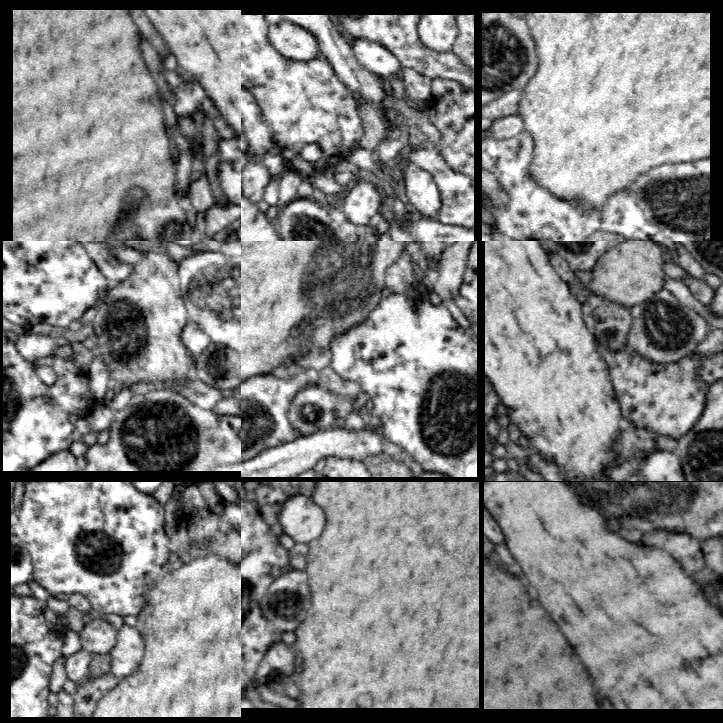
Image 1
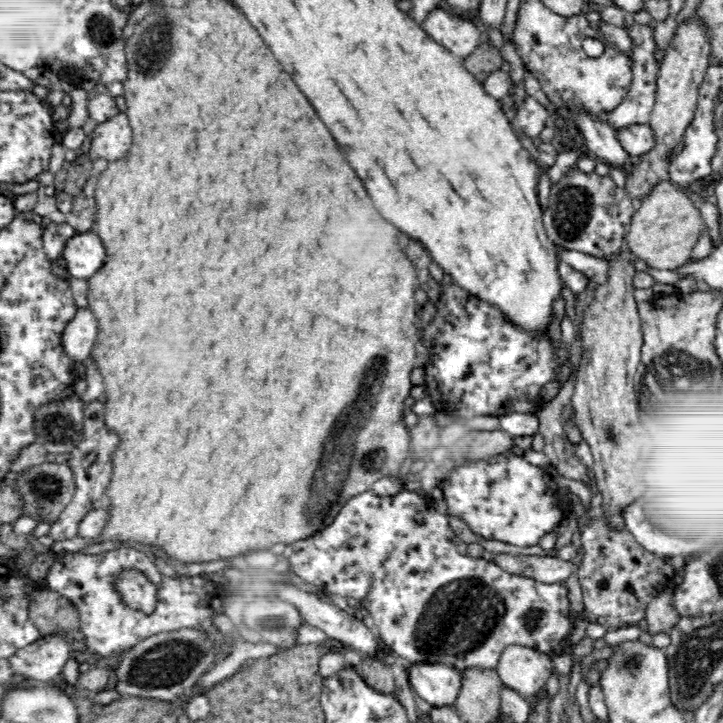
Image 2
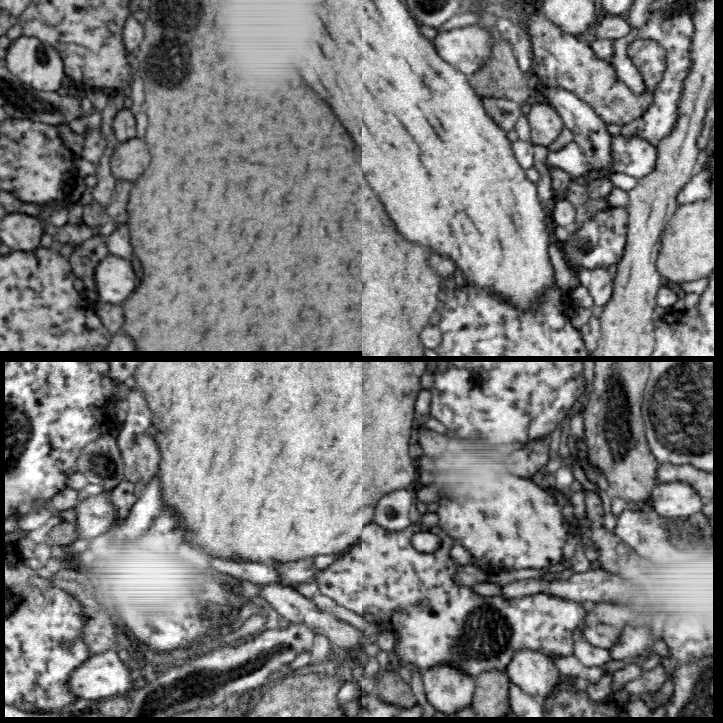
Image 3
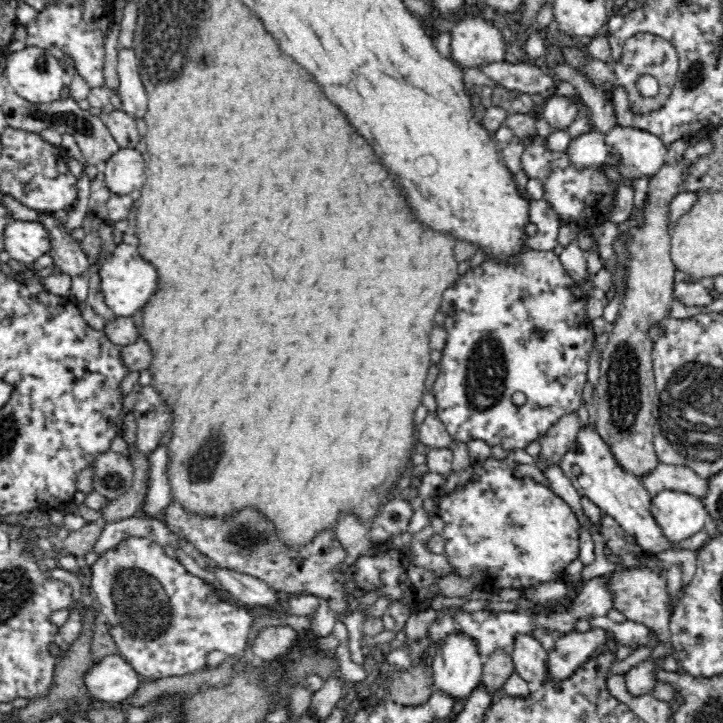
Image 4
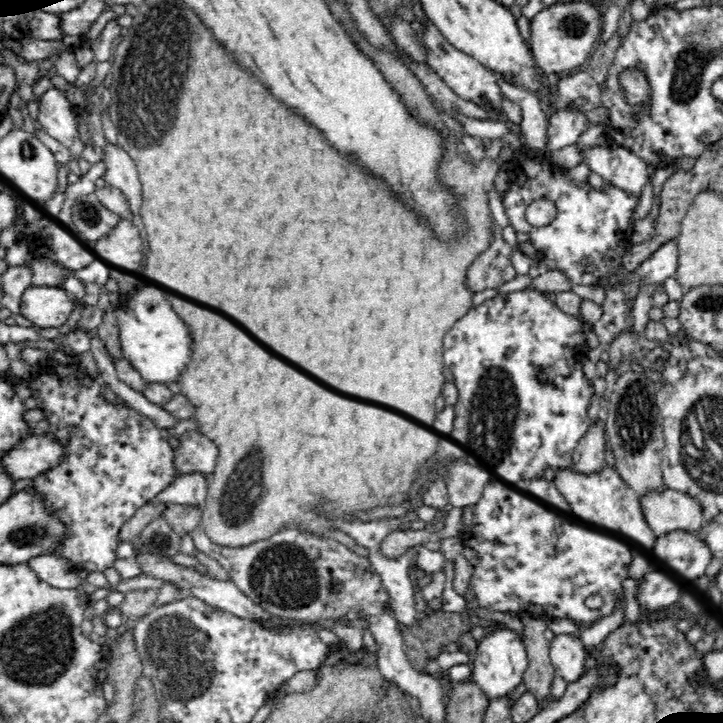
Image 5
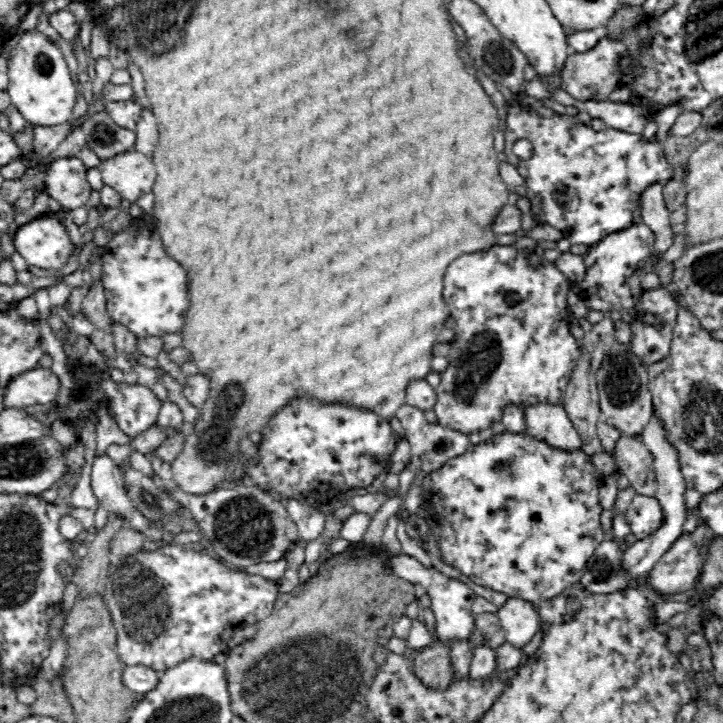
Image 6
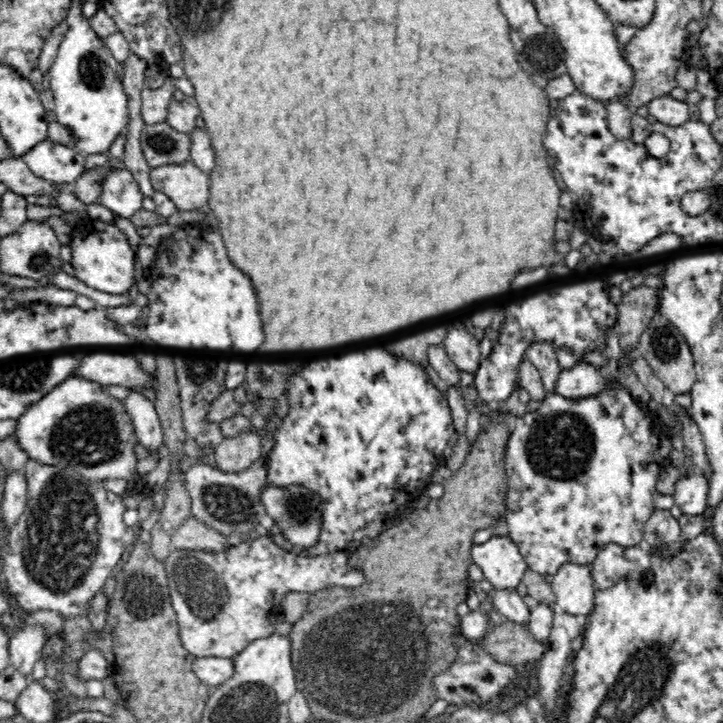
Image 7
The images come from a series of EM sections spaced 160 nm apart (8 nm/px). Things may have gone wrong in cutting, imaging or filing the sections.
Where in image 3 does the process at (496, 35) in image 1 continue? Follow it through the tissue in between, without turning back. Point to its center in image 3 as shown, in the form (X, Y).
(95, 514)

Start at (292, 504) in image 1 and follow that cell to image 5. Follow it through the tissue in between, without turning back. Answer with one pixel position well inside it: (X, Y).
(153, 340)

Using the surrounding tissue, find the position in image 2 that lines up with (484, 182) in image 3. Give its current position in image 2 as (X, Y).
(472, 156)

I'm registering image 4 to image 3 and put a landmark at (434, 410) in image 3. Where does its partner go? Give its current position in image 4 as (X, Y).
(444, 416)

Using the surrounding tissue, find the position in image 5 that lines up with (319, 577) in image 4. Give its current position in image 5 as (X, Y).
(359, 615)

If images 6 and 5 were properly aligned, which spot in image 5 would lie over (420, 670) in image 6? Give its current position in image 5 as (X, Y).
(467, 701)

